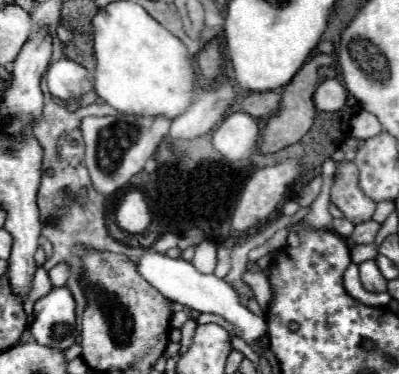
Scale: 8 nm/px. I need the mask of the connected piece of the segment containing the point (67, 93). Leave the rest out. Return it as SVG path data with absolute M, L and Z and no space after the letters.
M62 57L48 65L46 81L48 81L50 93L60 101L70 97L82 97L92 89L90 71L68 57Z

